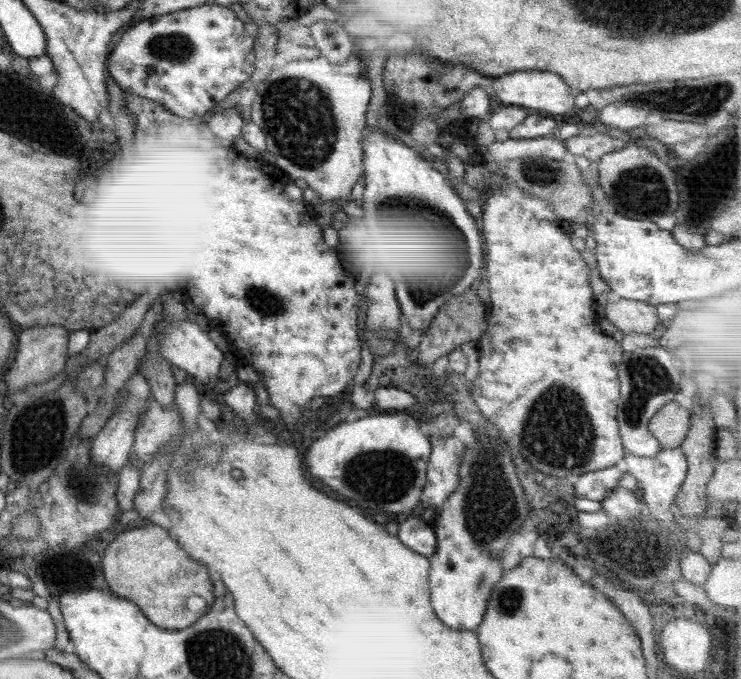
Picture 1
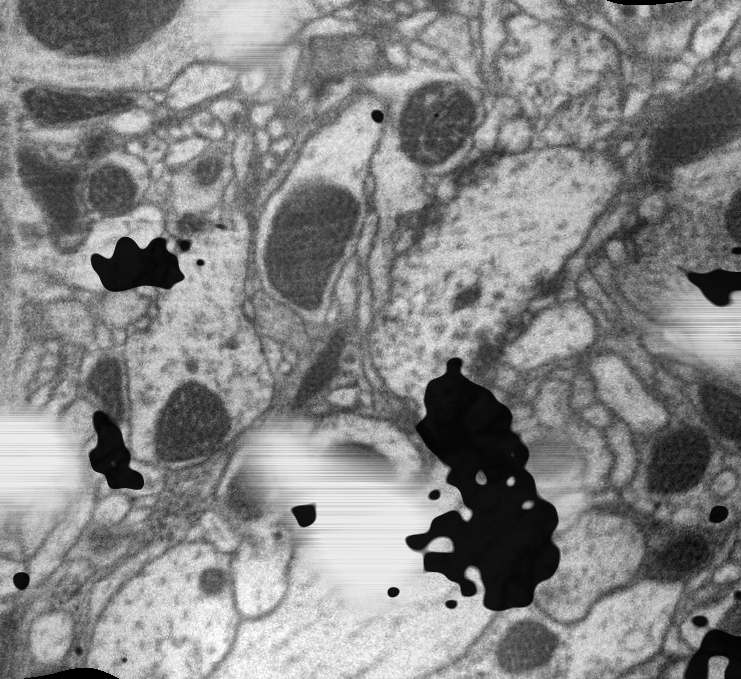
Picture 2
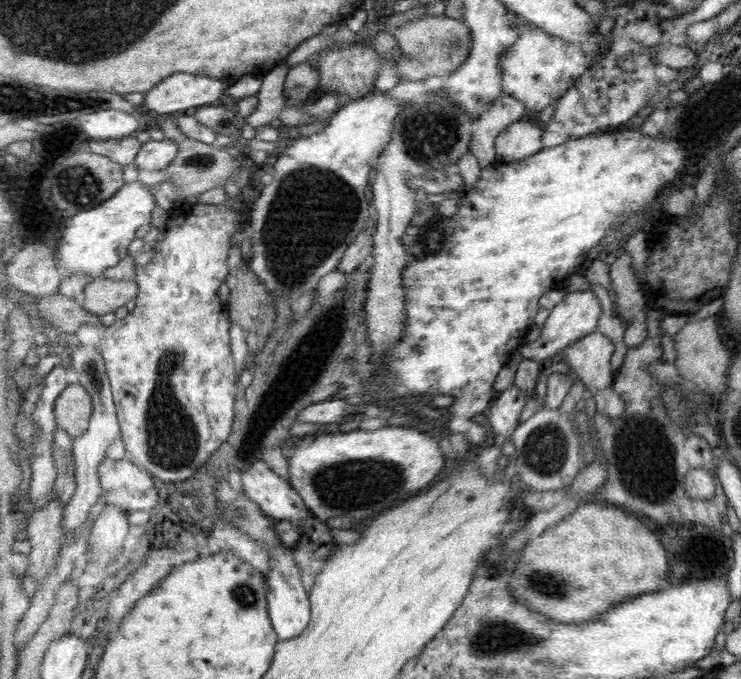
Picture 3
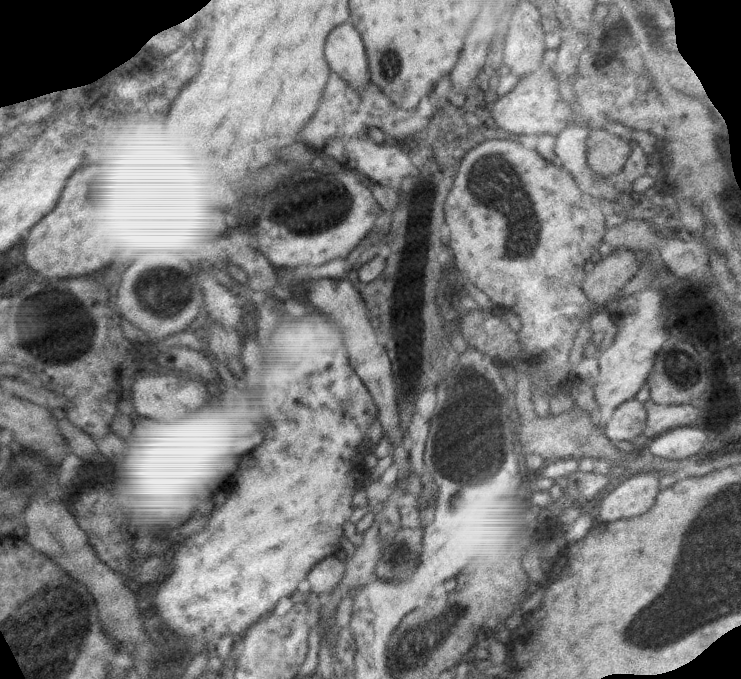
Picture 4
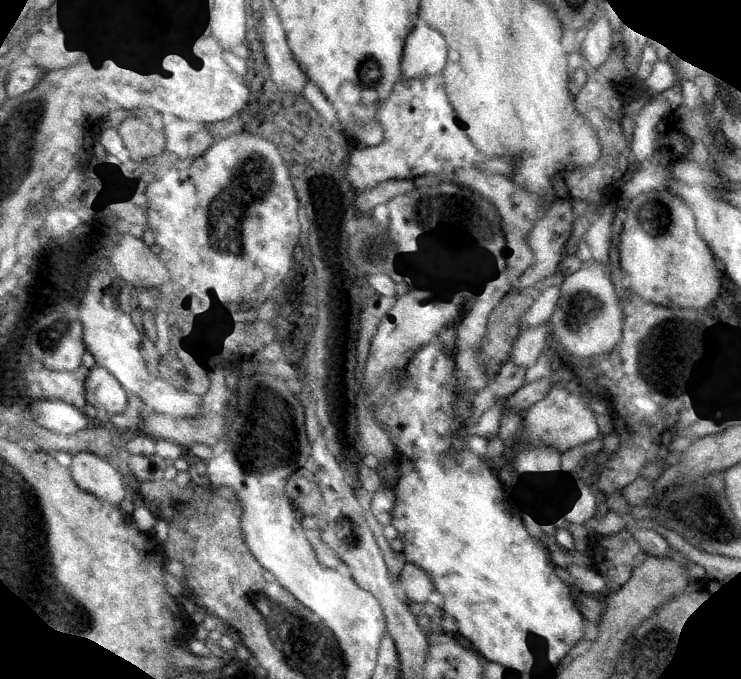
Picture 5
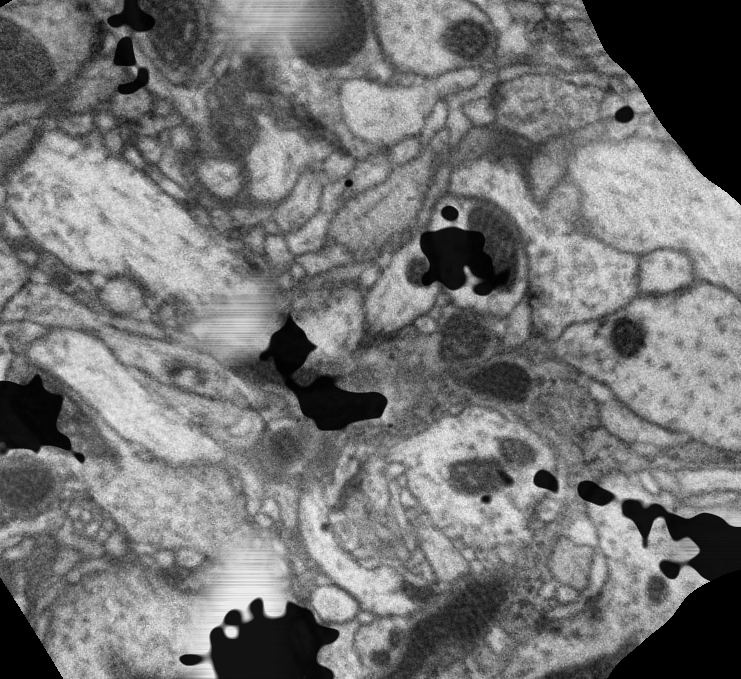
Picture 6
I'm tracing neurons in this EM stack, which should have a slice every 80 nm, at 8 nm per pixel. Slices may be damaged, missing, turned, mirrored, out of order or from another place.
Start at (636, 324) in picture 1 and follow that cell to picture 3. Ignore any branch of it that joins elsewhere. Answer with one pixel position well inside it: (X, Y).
(103, 296)

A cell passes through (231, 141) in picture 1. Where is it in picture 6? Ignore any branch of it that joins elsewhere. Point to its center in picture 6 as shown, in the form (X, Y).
(122, 294)

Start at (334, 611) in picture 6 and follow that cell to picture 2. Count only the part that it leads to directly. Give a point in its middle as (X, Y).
(178, 153)

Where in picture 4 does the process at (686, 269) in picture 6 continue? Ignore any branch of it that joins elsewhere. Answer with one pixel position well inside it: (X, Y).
(344, 54)

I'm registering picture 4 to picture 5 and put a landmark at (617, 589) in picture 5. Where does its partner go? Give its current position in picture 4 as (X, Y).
(104, 558)

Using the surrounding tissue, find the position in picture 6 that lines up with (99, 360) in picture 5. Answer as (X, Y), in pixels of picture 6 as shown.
(359, 605)

